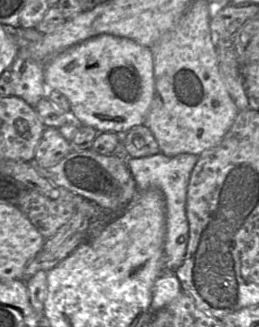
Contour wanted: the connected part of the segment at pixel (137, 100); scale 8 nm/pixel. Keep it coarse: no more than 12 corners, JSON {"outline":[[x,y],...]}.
{"outline":[[101,34],[50,60],[71,119],[124,135],[155,96],[151,48]]}

